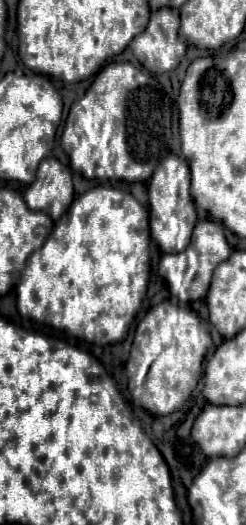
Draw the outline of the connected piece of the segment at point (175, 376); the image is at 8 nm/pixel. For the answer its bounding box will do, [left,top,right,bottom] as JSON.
[126,300,211,416]

